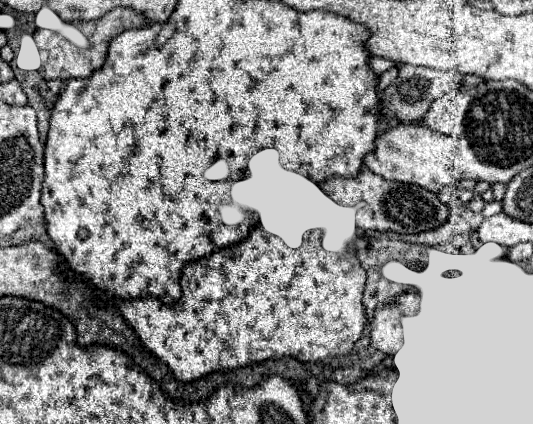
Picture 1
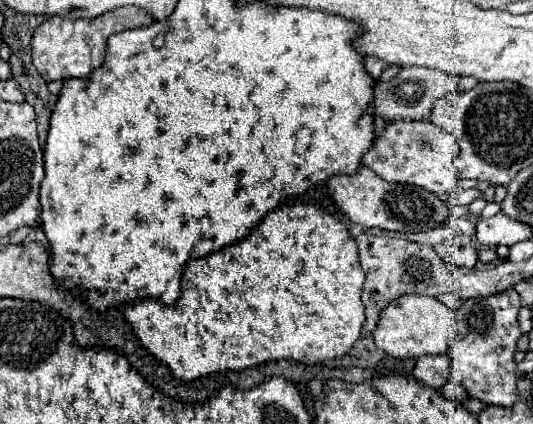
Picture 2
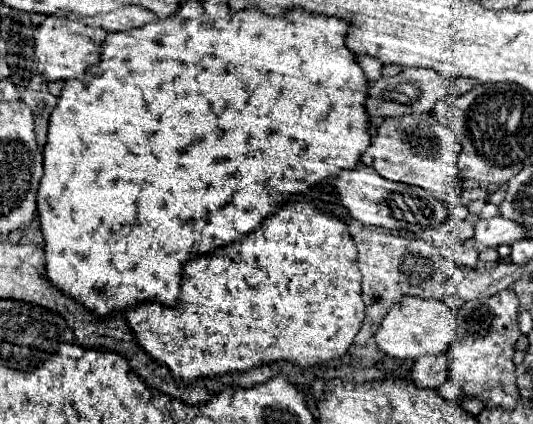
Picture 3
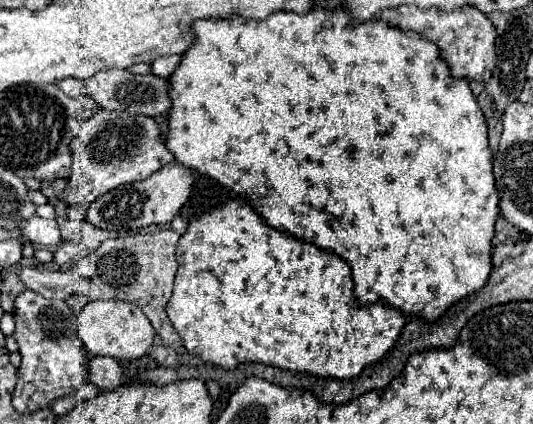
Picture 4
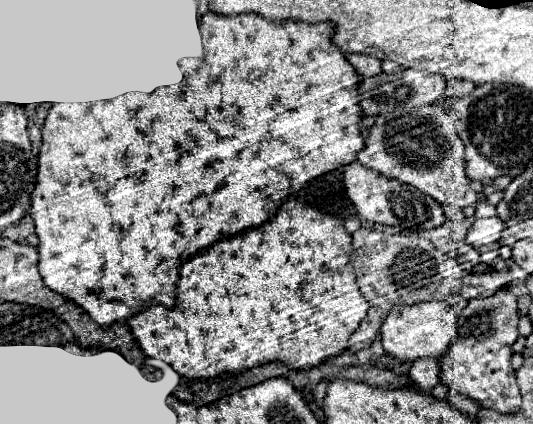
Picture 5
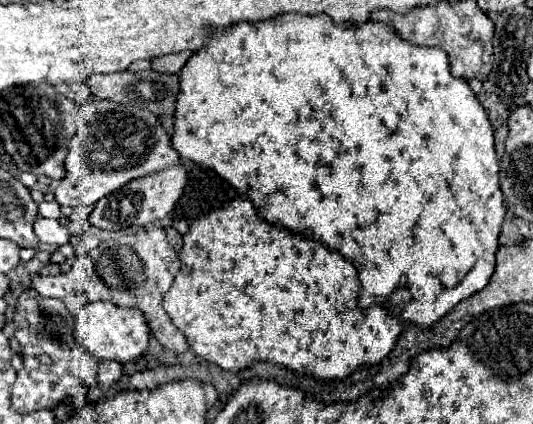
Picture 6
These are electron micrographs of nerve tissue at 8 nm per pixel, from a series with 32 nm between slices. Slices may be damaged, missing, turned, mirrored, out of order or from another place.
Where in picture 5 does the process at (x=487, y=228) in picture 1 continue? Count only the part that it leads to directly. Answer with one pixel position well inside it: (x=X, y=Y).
(x=485, y=231)

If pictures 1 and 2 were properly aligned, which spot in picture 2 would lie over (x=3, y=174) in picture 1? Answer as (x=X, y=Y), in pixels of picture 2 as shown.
(x=3, y=174)

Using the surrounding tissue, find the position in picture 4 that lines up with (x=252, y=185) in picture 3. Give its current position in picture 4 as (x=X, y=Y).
(x=280, y=185)

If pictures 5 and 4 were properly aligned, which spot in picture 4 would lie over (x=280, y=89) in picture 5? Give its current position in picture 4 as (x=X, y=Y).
(x=252, y=89)

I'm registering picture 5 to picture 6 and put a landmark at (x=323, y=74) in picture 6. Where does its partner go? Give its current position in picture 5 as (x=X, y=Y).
(x=209, y=74)

